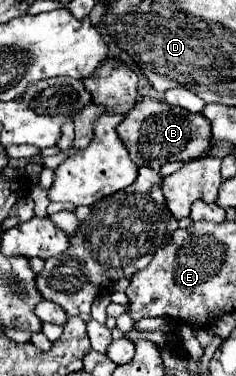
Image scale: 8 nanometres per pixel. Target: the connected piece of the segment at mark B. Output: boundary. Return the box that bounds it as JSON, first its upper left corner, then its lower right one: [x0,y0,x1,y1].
[117,97,211,169]

